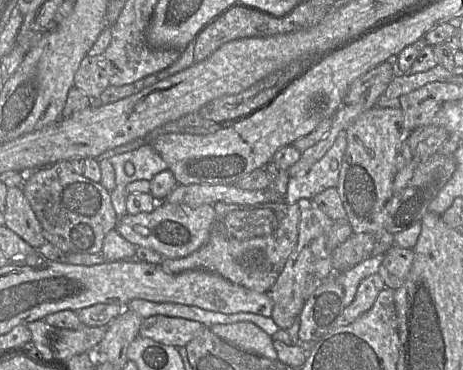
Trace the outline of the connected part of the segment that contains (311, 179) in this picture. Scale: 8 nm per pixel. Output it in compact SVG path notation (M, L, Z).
M341 131L331 148L308 173L289 179L283 202L295 204L303 198L312 199L328 188L337 188L346 148L346 131Z

